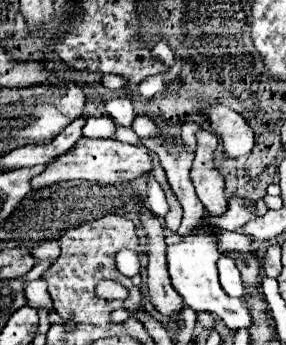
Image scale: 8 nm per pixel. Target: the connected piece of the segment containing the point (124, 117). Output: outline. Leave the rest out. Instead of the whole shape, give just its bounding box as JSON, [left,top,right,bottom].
[106,97,136,127]

